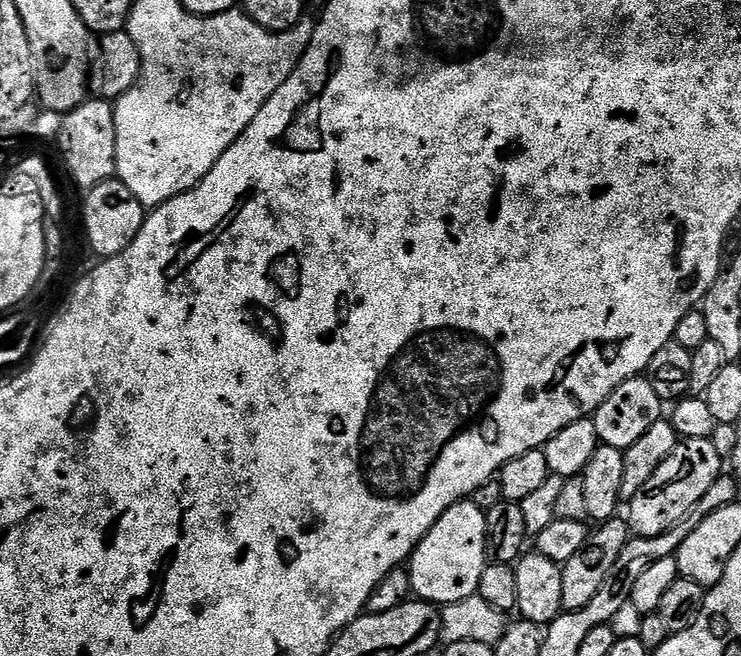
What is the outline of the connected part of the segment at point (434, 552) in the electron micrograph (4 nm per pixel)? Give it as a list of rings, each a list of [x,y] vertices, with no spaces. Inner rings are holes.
[[[465,498],[459,504],[450,506],[450,510],[446,510],[446,514],[442,514],[442,518],[434,522],[434,526],[412,552],[407,570],[413,593],[430,604],[443,606],[457,604],[462,602],[462,598],[477,595],[481,591],[482,570],[487,563],[489,558],[486,550],[486,514],[481,508],[474,506],[471,499]]]

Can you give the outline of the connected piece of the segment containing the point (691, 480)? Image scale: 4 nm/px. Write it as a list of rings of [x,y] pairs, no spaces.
[[[684,440],[677,443],[674,454],[670,454],[670,458],[666,458],[666,462],[662,462],[662,466],[654,470],[650,482],[646,482],[646,486],[642,486],[642,490],[638,490],[636,497],[627,505],[626,519],[629,529],[636,536],[653,536],[662,534],[673,528],[675,524],[679,524],[684,515],[692,511],[698,498],[702,498],[702,494],[706,494],[706,490],[710,490],[710,486],[714,486],[714,482],[722,475],[720,467],[722,461],[718,450],[714,450],[711,440]]]

